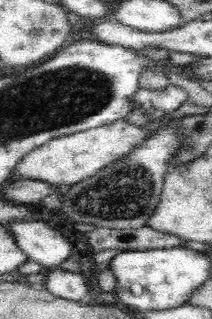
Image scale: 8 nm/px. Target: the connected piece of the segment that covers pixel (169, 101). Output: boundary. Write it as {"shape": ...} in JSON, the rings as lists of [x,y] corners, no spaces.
{"shape":[[[165,85],[162,89],[144,89],[137,87],[132,94],[133,100],[146,108],[158,107],[164,110],[165,117],[173,112],[183,101],[189,99],[185,91]]]}

